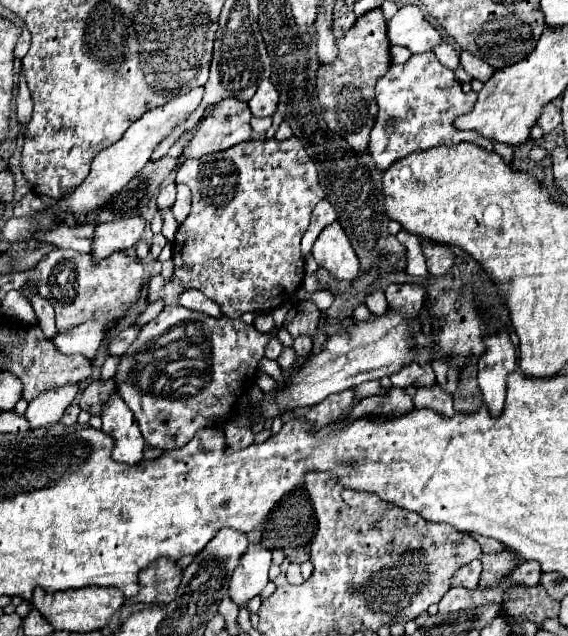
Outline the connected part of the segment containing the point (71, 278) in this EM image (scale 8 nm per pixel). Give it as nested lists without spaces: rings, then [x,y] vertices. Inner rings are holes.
[[[54,248],[44,260],[38,262],[32,272],[32,280],[38,282],[38,294],[52,304],[58,330],[62,332],[68,332],[86,320],[102,316],[114,316],[116,322],[122,320],[140,300],[144,286],[144,268],[128,252],[114,252],[104,260],[96,260],[90,254]]]

